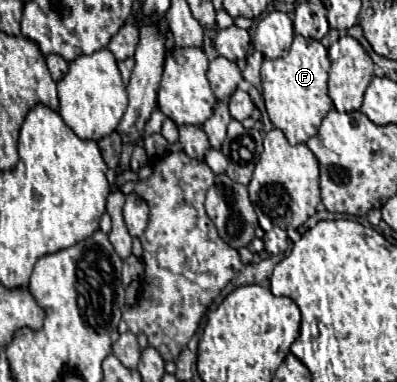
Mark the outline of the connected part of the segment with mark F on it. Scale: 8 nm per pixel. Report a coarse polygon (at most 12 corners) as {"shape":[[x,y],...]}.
{"shape":[[295,36],[263,60],[269,120],[289,144],[317,134],[333,108],[327,50]]}

